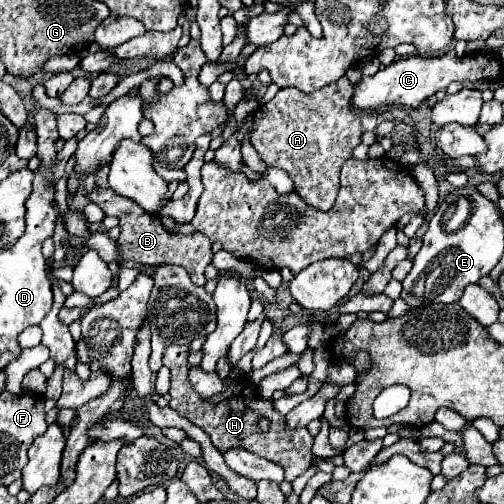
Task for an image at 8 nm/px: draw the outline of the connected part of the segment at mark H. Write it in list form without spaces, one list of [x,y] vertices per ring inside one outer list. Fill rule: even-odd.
[[[168,346],[164,350],[164,366],[168,366],[170,374],[172,374],[170,390],[168,390],[170,408],[174,408],[180,416],[188,418],[192,424],[200,426],[212,438],[212,444],[216,444],[218,450],[228,450],[232,446],[246,448],[252,454],[262,456],[262,458],[272,460],[274,464],[282,466],[288,482],[292,482],[294,478],[298,478],[312,466],[314,438],[308,434],[306,428],[296,428],[296,430],[284,428],[284,424],[280,424],[280,420],[284,420],[284,416],[280,416],[272,408],[272,400],[262,400],[258,394],[254,394],[252,384],[240,382],[236,386],[230,386],[226,392],[222,392],[210,400],[204,400],[204,398],[200,398],[200,394],[196,394],[196,390],[188,382],[190,366],[188,366],[188,348],[186,346]],[[260,416],[266,416],[270,420],[270,430],[266,434],[262,434],[258,430]]]

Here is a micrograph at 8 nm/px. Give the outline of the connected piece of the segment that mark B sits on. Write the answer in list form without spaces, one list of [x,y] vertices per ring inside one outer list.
[[[102,166],[96,172],[90,172],[84,176],[84,190],[86,196],[98,204],[106,216],[118,216],[120,218],[120,236],[116,240],[118,252],[122,256],[122,260],[134,260],[138,264],[150,264],[150,266],[160,266],[160,264],[168,264],[168,266],[182,266],[188,270],[192,282],[196,286],[204,286],[204,268],[212,262],[210,258],[210,240],[198,232],[182,236],[182,234],[170,234],[164,226],[160,216],[148,214],[144,212],[144,208],[140,208],[134,200],[128,200],[120,194],[116,194],[110,186],[108,186],[108,168]]]

